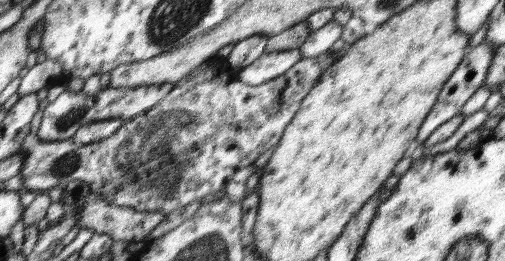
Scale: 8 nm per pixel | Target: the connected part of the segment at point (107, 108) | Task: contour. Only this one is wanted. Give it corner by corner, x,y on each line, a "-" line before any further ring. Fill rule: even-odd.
174,84
144,85
126,89
102,88
96,95
86,95
83,91
67,91
50,102
42,117
39,118
36,133
39,140
58,141
70,139
80,127
98,121
122,117
127,121
139,116
140,113
155,107
172,91

